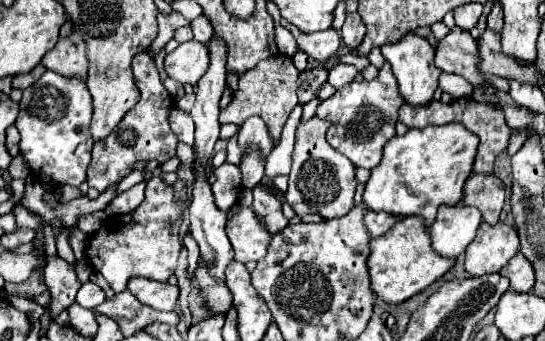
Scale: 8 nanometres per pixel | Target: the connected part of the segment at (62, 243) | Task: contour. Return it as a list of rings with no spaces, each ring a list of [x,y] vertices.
[[[76,226],[65,227],[60,236],[58,236],[56,239],[56,248],[58,255],[70,264],[74,264],[74,262],[76,262],[76,258],[69,243],[70,232],[75,227]]]

